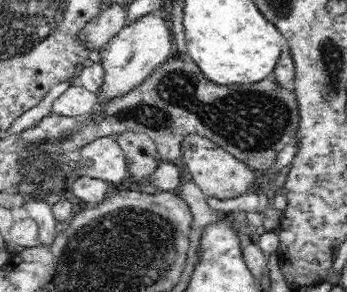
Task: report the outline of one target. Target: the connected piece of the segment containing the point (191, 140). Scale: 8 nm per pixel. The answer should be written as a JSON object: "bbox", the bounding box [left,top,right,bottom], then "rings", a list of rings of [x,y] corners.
{"bbox":[179,134,256,200],"rings":[[[191,134],[181,142],[182,156],[179,163],[189,170],[193,182],[206,194],[207,197],[229,200],[237,198],[249,188],[256,187],[254,169],[239,161],[231,153],[215,144],[209,138]]]}

